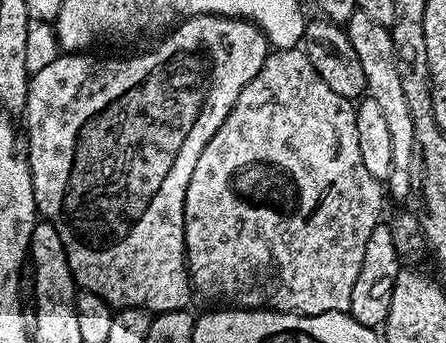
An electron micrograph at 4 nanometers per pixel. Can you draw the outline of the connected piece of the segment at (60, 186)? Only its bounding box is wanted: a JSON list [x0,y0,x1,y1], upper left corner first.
[25,16,269,314]

